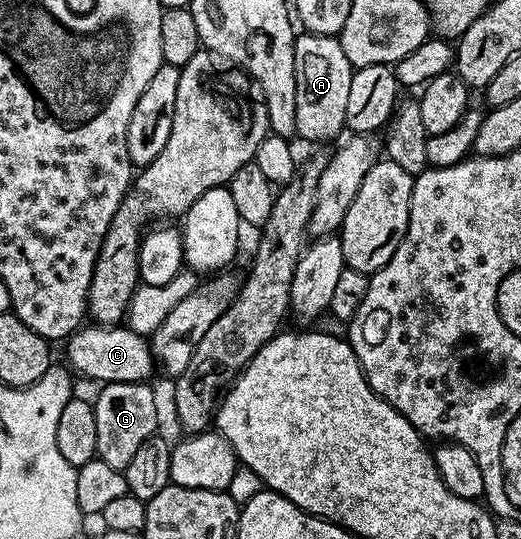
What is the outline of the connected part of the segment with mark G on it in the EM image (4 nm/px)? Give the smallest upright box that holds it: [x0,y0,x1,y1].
[93,382,157,470]

